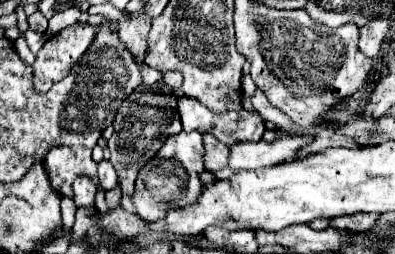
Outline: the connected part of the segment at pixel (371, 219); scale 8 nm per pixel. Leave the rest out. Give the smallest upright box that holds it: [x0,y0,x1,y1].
[331,213,379,231]

